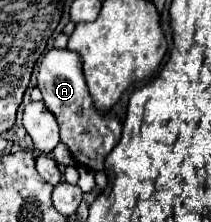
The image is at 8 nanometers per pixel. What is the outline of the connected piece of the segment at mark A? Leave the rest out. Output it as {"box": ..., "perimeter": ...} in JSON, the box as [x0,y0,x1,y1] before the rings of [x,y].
{"box":[37,49,121,171],"perimeter":[[[51,49],[39,65],[37,87],[43,93],[45,107],[55,115],[61,127],[61,141],[69,147],[75,161],[91,171],[101,171],[105,157],[121,137],[121,123],[115,115],[93,109],[93,101],[81,73],[81,59],[69,49]]]}

